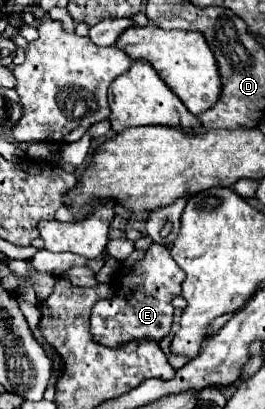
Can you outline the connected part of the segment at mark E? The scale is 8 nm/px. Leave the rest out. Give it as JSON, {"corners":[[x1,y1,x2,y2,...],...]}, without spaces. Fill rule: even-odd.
{"corners":[[153,243,141,261,137,261,133,267,123,267,113,275,111,287,115,297,99,301,91,313,93,339,107,347,117,347,139,337,151,337,155,341,163,339,173,323,175,309,171,299,181,293,183,279,185,273,177,267,167,247]]}

